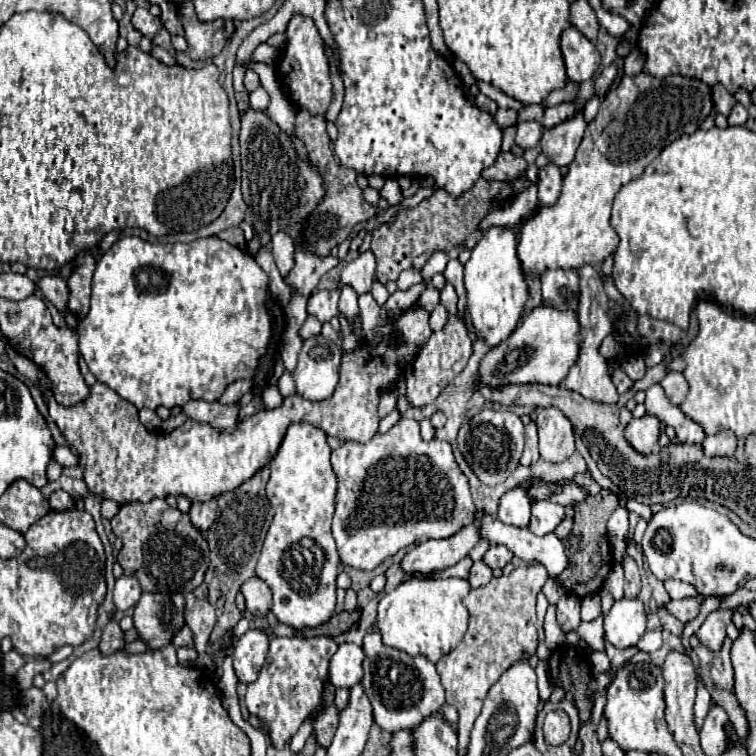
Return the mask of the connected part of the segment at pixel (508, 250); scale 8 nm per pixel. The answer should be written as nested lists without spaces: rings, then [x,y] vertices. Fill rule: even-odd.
[[[492,226],[488,228],[482,238],[478,240],[478,244],[472,250],[470,260],[464,266],[464,286],[466,286],[466,296],[468,296],[468,310],[472,316],[474,326],[478,328],[478,336],[484,338],[490,346],[500,344],[502,340],[506,340],[510,336],[510,332],[516,328],[516,324],[522,318],[522,306],[528,298],[528,282],[524,278],[520,260],[516,256],[516,234],[506,228],[506,226]]]

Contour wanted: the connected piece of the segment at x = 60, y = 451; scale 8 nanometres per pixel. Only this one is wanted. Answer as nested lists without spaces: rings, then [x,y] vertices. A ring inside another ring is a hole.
[[[56,446],[56,448],[54,448],[54,460],[56,460],[60,466],[76,466],[76,464],[78,464],[78,458],[70,452],[68,446]]]

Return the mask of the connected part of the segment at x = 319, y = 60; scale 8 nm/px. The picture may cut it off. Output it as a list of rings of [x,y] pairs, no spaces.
[[[296,14],[290,18],[286,28],[286,46],[280,50],[280,58],[276,62],[276,74],[280,86],[286,90],[292,106],[296,110],[306,110],[312,116],[324,116],[334,90],[332,90],[332,78],[330,78],[330,64],[326,56],[326,44],[322,36],[318,34],[318,28],[310,16]]]

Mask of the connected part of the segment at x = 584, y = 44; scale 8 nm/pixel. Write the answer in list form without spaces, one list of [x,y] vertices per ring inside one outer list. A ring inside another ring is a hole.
[[[570,26],[562,32],[560,46],[570,82],[582,84],[590,80],[600,68],[600,54],[596,46],[576,26]]]

